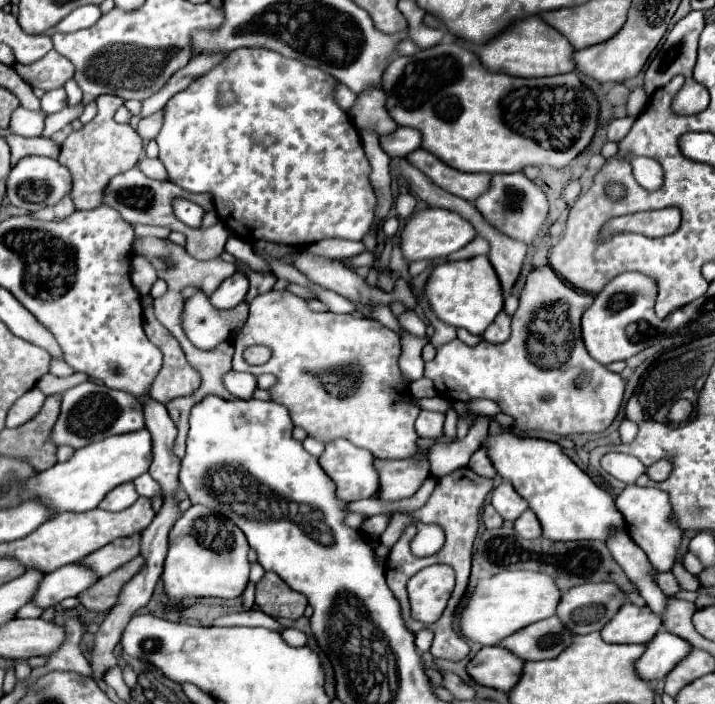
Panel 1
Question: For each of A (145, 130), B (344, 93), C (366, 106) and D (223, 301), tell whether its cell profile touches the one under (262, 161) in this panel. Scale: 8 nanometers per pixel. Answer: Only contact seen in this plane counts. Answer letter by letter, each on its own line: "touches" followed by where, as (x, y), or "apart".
A: touches (161, 125)
B: touches (336, 100)
C: touches (353, 122)
D: apart

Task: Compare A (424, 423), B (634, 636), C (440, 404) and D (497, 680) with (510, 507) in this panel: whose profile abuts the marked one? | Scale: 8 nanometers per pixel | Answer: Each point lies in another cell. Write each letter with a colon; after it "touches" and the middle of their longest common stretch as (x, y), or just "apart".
A: apart
B: apart
C: apart
D: apart

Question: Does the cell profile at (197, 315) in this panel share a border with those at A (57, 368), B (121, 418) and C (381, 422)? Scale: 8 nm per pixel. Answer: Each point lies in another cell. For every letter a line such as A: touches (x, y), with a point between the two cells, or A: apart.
A: apart
B: apart
C: touches (245, 322)

